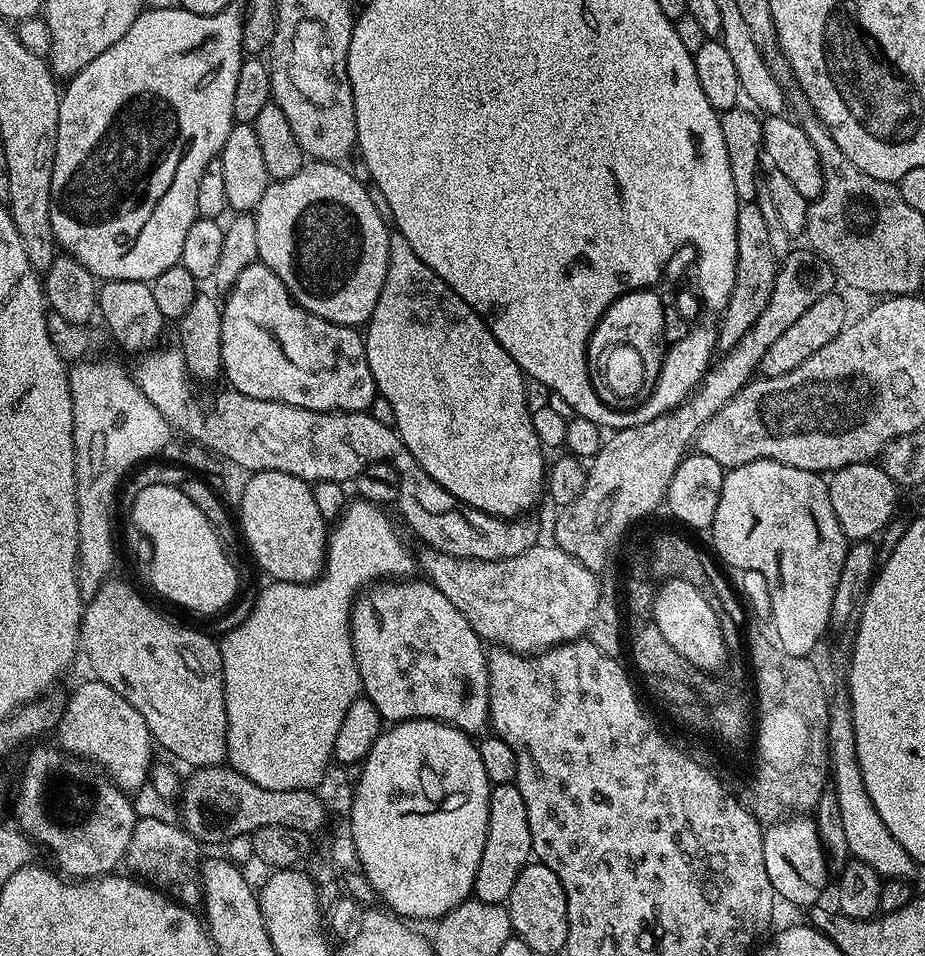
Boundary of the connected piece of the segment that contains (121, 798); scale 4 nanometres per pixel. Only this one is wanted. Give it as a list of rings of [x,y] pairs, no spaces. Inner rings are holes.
[[[44,744],[36,748],[24,760],[24,769],[20,772],[20,789],[16,792],[16,820],[18,828],[31,837],[33,843],[52,852],[51,863],[65,877],[95,878],[106,876],[121,867],[138,812],[132,809],[133,797],[120,788],[97,765],[64,751],[59,746]]]

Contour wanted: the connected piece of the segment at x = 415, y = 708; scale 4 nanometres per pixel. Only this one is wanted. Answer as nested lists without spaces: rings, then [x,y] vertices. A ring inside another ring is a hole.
[[[392,578],[357,595],[350,613],[354,658],[363,695],[378,710],[381,721],[441,720],[469,734],[489,727],[488,652],[470,622],[427,579]]]

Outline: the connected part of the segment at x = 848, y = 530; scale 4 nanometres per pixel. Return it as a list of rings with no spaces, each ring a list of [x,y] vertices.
[[[865,462],[842,466],[837,472],[831,473],[827,481],[830,506],[834,506],[834,518],[838,518],[838,526],[842,526],[842,534],[850,542],[879,537],[883,528],[897,515],[898,486],[879,463]]]

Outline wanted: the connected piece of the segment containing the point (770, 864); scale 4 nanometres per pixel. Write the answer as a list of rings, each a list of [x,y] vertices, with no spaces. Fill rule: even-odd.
[[[793,815],[763,829],[766,874],[770,874],[772,890],[781,901],[812,904],[824,892],[830,873],[824,847],[816,833],[816,821],[807,815]]]

